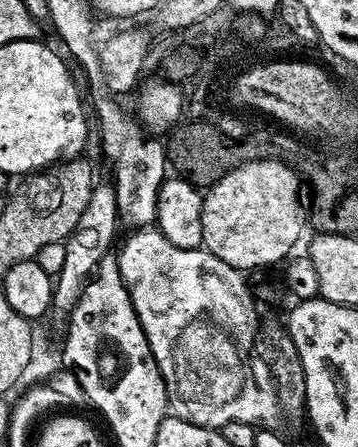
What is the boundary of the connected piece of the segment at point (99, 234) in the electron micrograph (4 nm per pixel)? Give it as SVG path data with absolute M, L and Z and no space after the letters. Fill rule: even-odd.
M99 182L94 188L92 197L88 197L88 209L84 209L80 221L76 221L76 229L72 229L72 233L65 241L64 269L60 269L54 285L52 307L55 312L73 311L88 280L98 270L99 263L111 254L110 246L118 235L118 223L120 224L120 216L113 186L109 182Z

